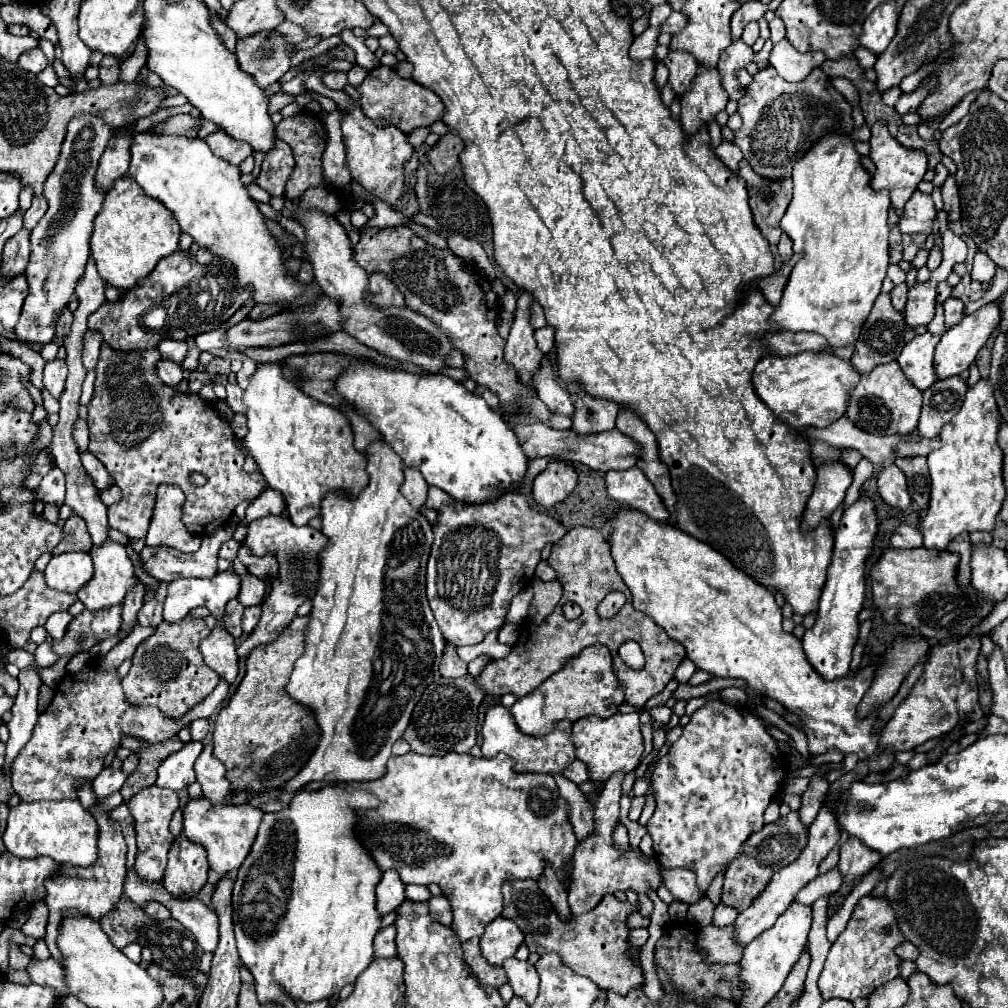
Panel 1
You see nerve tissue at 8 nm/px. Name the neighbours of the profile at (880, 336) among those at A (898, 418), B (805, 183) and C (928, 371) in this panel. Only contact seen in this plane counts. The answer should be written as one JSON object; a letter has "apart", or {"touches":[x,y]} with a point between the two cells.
{"A":{"touches":[878,365]},"B":{"touches":[868,316]},"C":{"touches":[900,352]}}

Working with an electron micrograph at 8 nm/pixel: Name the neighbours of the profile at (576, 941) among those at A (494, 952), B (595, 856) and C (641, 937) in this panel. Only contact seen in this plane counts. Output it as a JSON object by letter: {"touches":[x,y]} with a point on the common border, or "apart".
{"A":{"touches":[516,925]},"B":{"touches":[593,907]},"C":{"touches":[627,938]}}

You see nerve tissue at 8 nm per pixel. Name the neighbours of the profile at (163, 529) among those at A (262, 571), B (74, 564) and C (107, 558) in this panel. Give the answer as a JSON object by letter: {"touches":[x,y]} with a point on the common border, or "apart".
{"A":"apart","B":"apart","C":"apart"}

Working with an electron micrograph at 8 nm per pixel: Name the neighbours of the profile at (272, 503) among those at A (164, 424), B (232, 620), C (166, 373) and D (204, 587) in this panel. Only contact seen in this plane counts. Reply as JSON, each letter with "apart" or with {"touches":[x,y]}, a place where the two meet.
{"A":{"touches":[257,495]},"B":"apart","C":"apart","D":"apart"}

